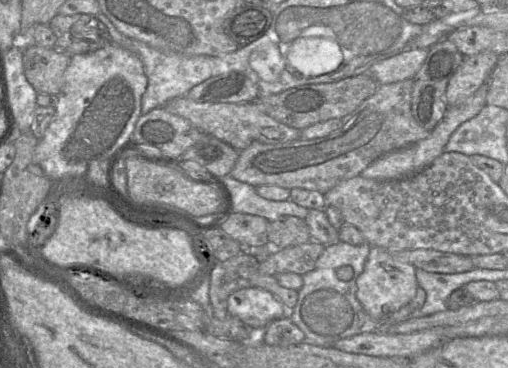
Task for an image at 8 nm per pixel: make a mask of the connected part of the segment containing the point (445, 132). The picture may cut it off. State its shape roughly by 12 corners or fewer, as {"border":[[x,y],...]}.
{"border":[[487,82],[448,107],[430,136],[389,152],[360,176],[398,180],[443,154],[452,133],[486,105]]}

